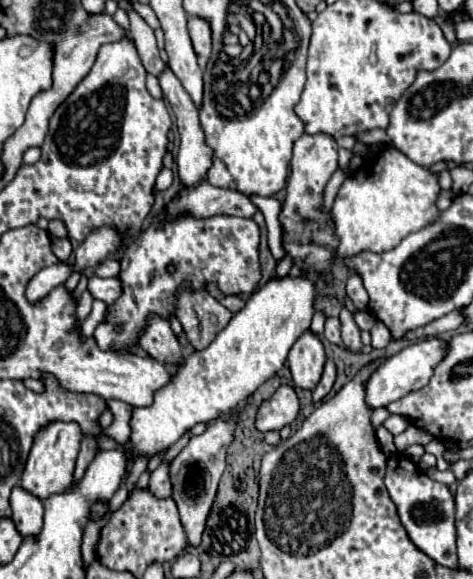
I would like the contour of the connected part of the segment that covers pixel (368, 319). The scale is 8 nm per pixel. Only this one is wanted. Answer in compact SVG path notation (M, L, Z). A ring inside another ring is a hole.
M359 311L354 315L354 320L361 331L371 331L376 320L368 311Z

